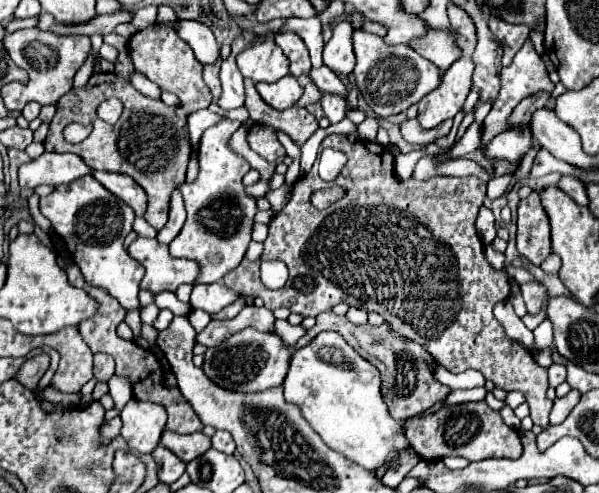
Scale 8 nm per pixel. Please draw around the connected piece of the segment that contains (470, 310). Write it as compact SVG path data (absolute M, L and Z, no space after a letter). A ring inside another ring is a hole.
M342 134L326 136L320 146L332 146L334 150L344 152L348 156L344 170L334 182L324 182L318 176L318 164L314 164L310 172L300 176L292 186L288 204L270 220L268 238L264 240L262 258L282 260L290 270L286 286L280 290L268 290L260 280L260 264L252 262L244 262L238 268L230 270L224 276L224 284L236 294L246 294L252 298L260 296L264 300L264 306L270 310L284 306L304 318L328 312L340 302L366 312L376 312L400 336L422 344L434 356L434 360L450 372L456 374L474 368L480 370L486 380L494 382L496 388L502 388L506 392L520 390L522 394L526 394L530 418L534 420L534 424L544 428L550 426L548 416L552 410L552 400L546 398L546 368L536 364L534 356L524 346L508 338L502 332L502 326L492 316L494 304L508 298L510 282L504 270L492 268L486 260L484 244L474 226L478 208L484 202L486 186L470 186L470 178L450 176L436 176L426 182L414 178L400 180L394 174L390 150L374 142L350 142ZM330 186L346 188L346 192L350 192L350 206L330 206L326 210L314 210L310 204L310 194L314 190Z

